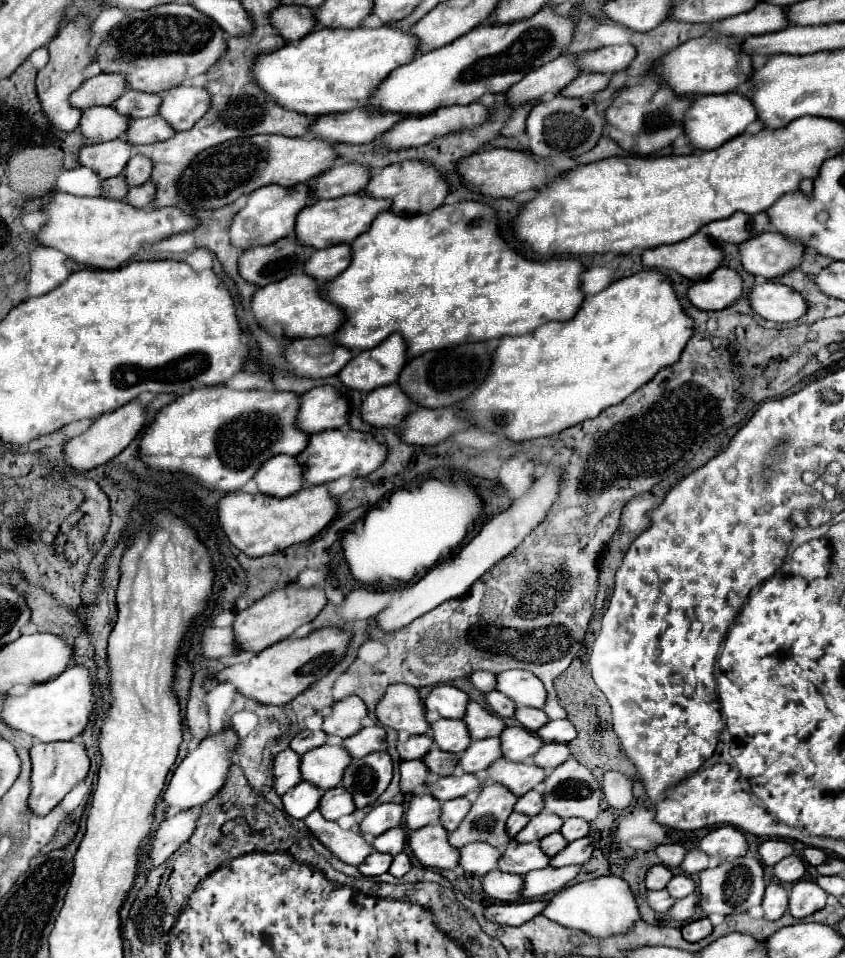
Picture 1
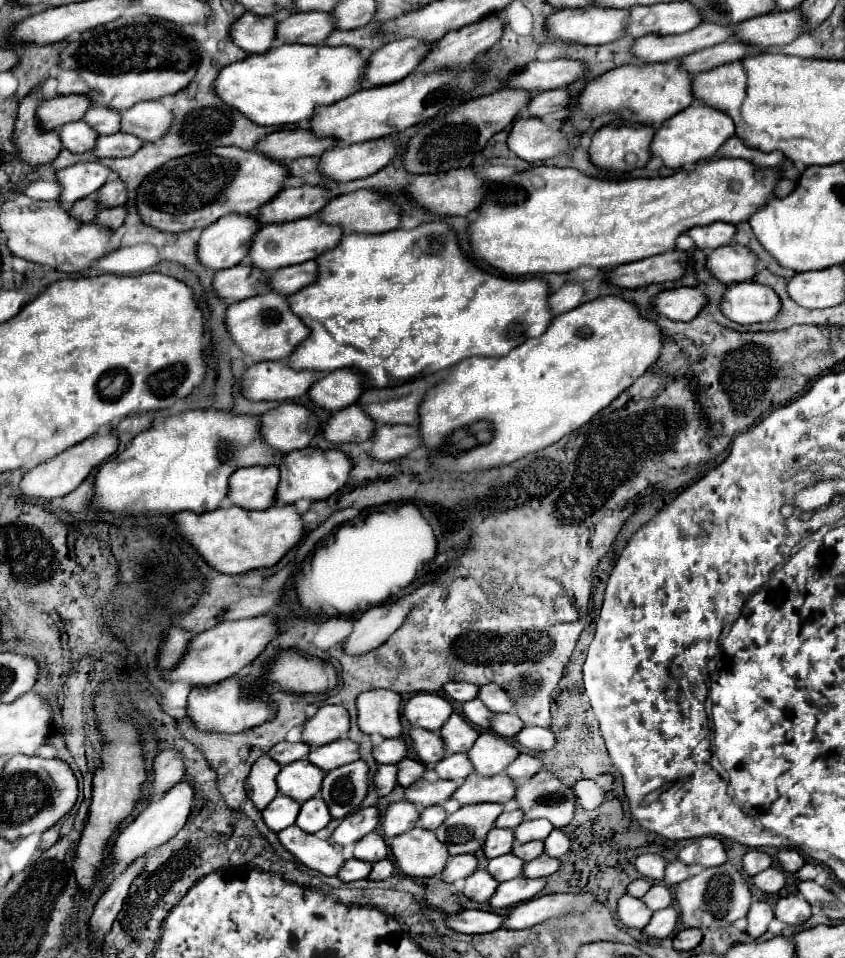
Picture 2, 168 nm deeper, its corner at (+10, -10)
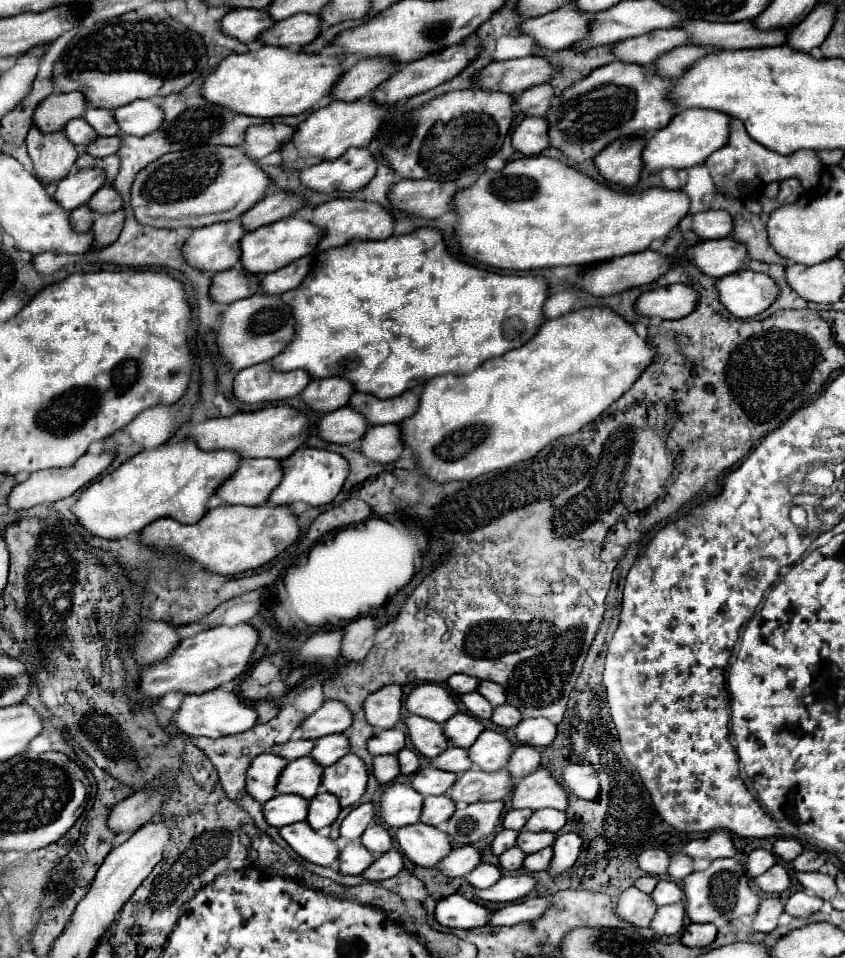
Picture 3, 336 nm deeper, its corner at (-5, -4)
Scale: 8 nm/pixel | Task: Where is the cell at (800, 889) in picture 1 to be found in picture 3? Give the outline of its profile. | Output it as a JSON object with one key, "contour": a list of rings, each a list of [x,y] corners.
{"contour":[[[795,892],[789,896],[785,904],[785,912],[791,916],[809,916],[817,912],[823,906],[823,900],[819,896],[813,896],[809,892]]]}

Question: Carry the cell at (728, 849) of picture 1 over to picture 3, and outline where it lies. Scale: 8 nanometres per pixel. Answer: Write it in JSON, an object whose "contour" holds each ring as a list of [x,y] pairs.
{"contour":[[[711,832],[705,838],[691,840],[683,846],[683,852],[691,858],[707,858],[707,860],[717,860],[717,858],[731,858],[735,856],[735,846],[731,840],[729,832]]]}

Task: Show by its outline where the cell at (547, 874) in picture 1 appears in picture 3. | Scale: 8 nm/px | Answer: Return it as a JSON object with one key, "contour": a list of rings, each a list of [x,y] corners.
{"contour":[[[529,874],[503,876],[495,886],[487,890],[477,890],[475,896],[485,902],[517,902],[525,898],[535,886],[537,886],[537,880]]]}

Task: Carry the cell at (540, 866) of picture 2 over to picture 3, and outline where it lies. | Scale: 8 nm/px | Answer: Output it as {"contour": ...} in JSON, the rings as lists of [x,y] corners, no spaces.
{"contour":[[[543,848],[543,852],[535,852],[535,854],[529,854],[523,862],[523,868],[525,872],[541,872],[541,870],[547,870],[549,864],[553,860],[553,850],[551,848]]]}

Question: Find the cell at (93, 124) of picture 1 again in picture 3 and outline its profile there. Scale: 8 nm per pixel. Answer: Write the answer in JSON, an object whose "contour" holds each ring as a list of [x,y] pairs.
{"contour":[[[75,118],[71,122],[67,122],[65,126],[65,134],[67,138],[81,146],[81,144],[91,144],[91,140],[97,140],[97,132],[93,132],[93,128],[83,120],[83,118]]]}

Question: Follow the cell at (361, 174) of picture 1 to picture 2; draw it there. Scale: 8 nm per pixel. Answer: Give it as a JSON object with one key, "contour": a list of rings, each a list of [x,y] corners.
{"contour":[[[300,186],[280,190],[274,200],[266,202],[260,210],[256,220],[262,224],[272,222],[292,222],[296,218],[316,216],[320,206],[328,202],[326,190],[322,186]]]}

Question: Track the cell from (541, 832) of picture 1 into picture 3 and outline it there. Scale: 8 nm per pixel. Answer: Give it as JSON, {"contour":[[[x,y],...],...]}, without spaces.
{"contour":[[[537,810],[527,820],[525,830],[531,832],[559,832],[565,826],[565,814],[559,810]]]}

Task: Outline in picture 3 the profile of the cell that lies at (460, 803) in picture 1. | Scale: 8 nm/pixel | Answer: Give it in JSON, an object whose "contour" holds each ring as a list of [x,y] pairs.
{"contour":[[[441,794],[441,796],[427,796],[423,802],[423,814],[421,814],[421,822],[429,824],[429,826],[439,826],[443,822],[447,822],[455,812],[455,802]]]}

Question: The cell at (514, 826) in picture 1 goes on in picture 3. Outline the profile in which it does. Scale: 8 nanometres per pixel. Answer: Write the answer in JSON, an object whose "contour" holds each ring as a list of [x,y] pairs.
{"contour":[[[503,828],[493,840],[493,854],[501,856],[507,848],[513,848],[517,844],[517,836],[519,836],[517,830],[505,830]]]}

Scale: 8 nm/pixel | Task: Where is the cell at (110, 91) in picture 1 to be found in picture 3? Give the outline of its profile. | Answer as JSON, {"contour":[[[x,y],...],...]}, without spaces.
{"contour":[[[83,92],[51,94],[37,106],[33,122],[35,126],[39,126],[41,132],[63,130],[69,120],[83,116],[85,108],[87,108],[87,100]]]}

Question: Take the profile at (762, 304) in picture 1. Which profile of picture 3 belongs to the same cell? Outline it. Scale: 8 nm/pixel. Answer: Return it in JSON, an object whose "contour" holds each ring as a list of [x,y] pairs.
{"contour":[[[749,268],[721,278],[717,290],[723,306],[735,318],[753,318],[761,314],[773,304],[775,292],[779,292],[771,276],[751,272]]]}

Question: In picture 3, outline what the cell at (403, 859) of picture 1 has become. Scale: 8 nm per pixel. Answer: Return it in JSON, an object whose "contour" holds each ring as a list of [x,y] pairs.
{"contour":[[[389,850],[385,854],[381,854],[371,868],[367,868],[367,872],[363,872],[363,876],[371,882],[381,882],[387,878],[397,876],[403,870],[403,856],[399,850]]]}

